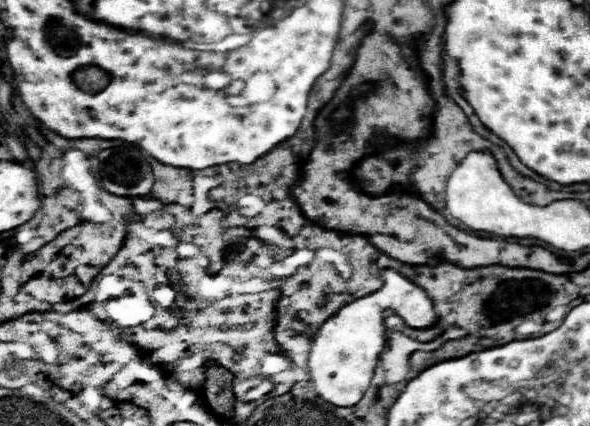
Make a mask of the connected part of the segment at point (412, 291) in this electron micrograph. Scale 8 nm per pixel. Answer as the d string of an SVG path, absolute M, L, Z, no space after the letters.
M381 270L381 278L385 282L381 290L343 306L313 336L313 348L309 356L309 374L313 388L323 400L335 406L355 406L365 394L373 378L377 358L386 343L387 310L401 316L413 328L429 328L437 320L433 302L427 298L425 290L419 290L417 284L411 284L411 280L403 278L395 270Z

